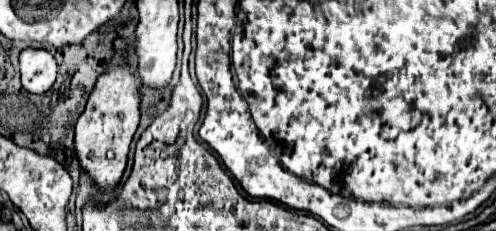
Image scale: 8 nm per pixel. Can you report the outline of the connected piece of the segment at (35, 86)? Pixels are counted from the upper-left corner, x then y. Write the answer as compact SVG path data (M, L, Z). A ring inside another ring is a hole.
M23 49L19 55L21 85L29 93L47 93L57 77L57 61L45 49Z

